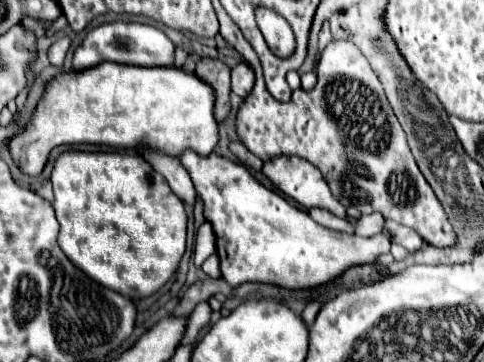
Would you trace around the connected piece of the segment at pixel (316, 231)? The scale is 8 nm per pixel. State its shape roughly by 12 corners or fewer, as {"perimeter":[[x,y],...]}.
{"perimeter":[[187,149],[221,275],[309,289],[375,261],[241,163]]}

